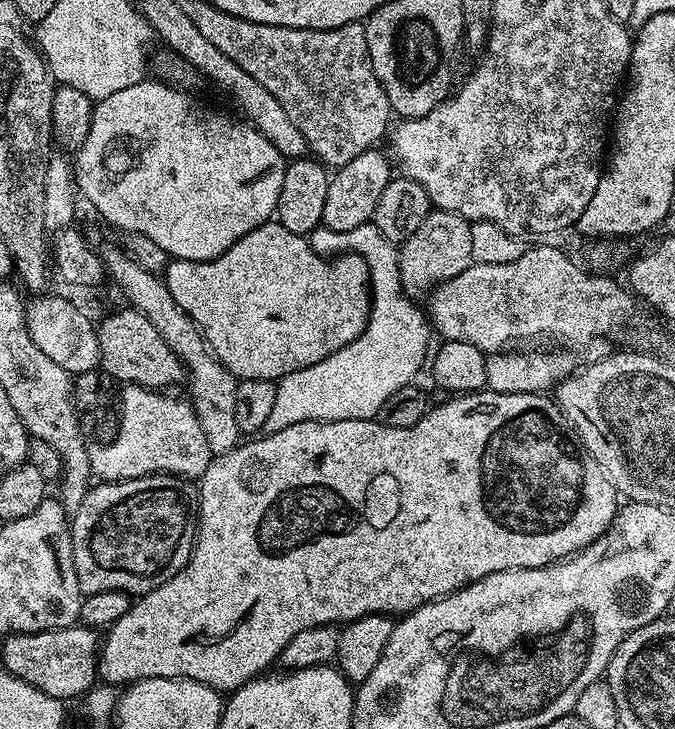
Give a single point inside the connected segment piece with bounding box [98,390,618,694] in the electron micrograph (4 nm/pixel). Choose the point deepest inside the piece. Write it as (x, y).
(325, 522)

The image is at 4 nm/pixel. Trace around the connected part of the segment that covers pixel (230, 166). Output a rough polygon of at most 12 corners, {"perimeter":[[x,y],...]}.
{"perimeter":[[145,78],[95,101],[81,197],[177,260],[273,219],[286,157]]}

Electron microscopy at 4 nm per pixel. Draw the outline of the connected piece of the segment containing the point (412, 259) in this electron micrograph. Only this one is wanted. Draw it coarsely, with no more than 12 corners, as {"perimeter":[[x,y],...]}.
{"perimeter":[[429,212],[400,249],[404,293],[424,298],[474,263],[472,224]]}

